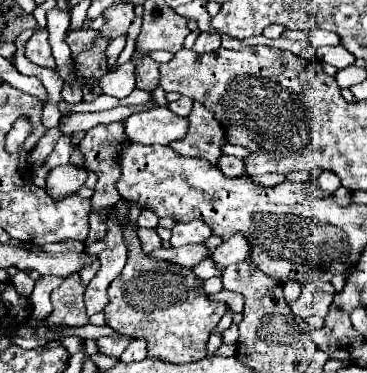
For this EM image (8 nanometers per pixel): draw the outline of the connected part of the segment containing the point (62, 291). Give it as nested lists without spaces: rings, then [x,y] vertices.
[[[74,273],[64,279],[64,283],[52,291],[52,305],[54,311],[44,323],[54,323],[54,325],[88,325],[90,317],[86,315],[86,305],[84,305],[84,285],[80,283],[80,275]]]

